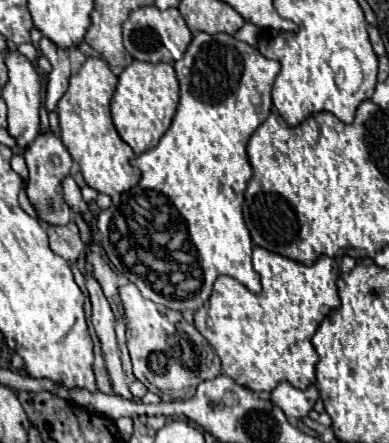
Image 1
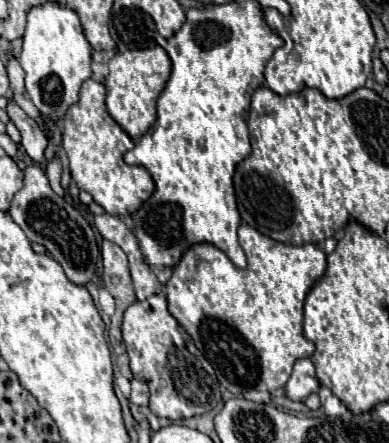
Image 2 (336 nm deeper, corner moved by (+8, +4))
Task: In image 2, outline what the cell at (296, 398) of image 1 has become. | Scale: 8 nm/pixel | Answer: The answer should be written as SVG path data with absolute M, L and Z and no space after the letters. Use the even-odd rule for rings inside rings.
M310 358L296 360L294 370L290 374L290 380L286 384L286 396L290 400L300 400L302 402L308 394L318 392L318 388L320 388L320 382L316 378L312 360Z

